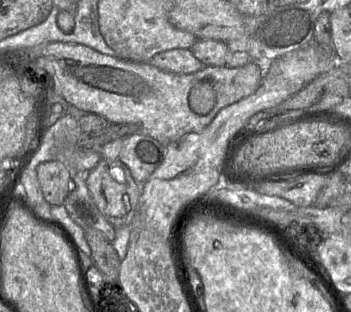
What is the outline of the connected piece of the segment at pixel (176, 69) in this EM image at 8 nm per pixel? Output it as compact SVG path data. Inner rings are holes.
M172 49L156 54L149 61L154 67L173 74L193 74L206 67L190 49Z

